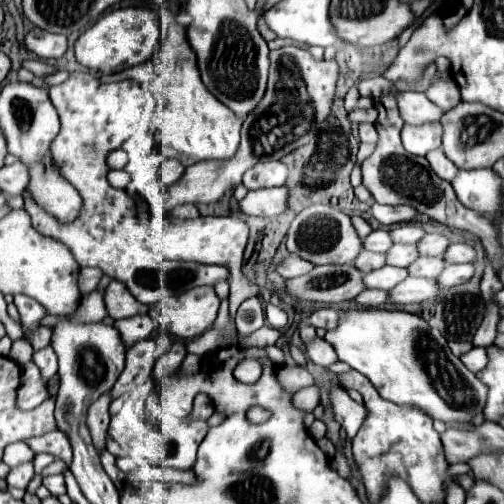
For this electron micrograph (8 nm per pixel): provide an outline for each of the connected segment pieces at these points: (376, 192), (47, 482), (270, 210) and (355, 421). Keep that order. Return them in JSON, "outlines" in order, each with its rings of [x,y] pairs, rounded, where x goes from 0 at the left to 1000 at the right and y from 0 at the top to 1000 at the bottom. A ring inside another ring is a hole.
{"outlines":[[[[784,183],[756,187],[756,190],[740,194],[740,202],[744,202],[744,214],[752,222],[748,242],[744,242],[752,282],[748,282],[744,302],[716,325],[716,333],[720,333],[720,365],[728,369],[728,377],[744,393],[744,401],[748,405],[780,405],[780,409],[808,405],[808,409],[827,413],[835,425],[847,425],[859,437],[867,437],[891,452],[907,452],[907,456],[923,456],[923,460],[942,464],[954,476],[958,492],[966,496],[978,532],[990,536],[990,528],[998,524],[998,496],[994,496],[990,476],[986,476],[982,440],[958,433],[954,425],[946,425],[935,413],[923,413],[907,397],[899,369],[891,361],[879,361],[875,353],[867,353],[867,345],[859,337],[851,337],[851,321],[843,313],[819,310],[796,290],[792,262],[800,254],[800,238],[792,230]]],[[[117,940],[117,944],[89,944],[85,948],[85,964],[93,964],[93,972],[101,976],[101,980],[113,980],[113,984],[121,984],[121,980],[129,980],[133,976],[133,968],[129,968],[129,948]]],[[[522,373],[494,377],[490,389],[474,401],[474,421],[502,429],[550,429],[565,417],[569,373]]],[[[661,766],[657,798],[661,798],[669,837],[688,853],[688,865],[700,869],[708,861],[708,853],[716,849],[720,833],[728,829],[724,802],[712,802],[700,790],[692,790],[685,770],[677,770],[677,766]]]]}

